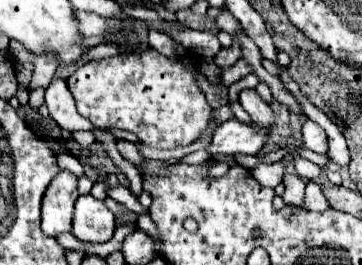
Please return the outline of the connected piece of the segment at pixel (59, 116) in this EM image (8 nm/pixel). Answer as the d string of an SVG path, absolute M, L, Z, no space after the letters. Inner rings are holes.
M58 73L52 77L48 89L46 89L46 105L50 111L50 117L68 131L90 131L92 125L86 123L84 117L78 115L74 107L74 99L68 99L68 85L66 79L62 79Z

